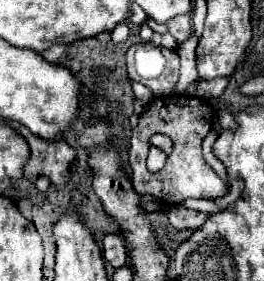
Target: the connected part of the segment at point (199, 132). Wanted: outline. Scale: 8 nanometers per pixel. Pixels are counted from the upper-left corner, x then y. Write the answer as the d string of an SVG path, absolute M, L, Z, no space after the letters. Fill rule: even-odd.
M187 95L175 97L157 97L153 99L145 113L139 117L139 123L133 127L131 135L131 149L129 149L129 163L133 169L133 187L137 193L151 193L163 203L179 203L183 199L217 199L229 193L229 185L207 165L201 153L201 143L207 131L213 129L215 113L207 101ZM153 133L161 133L171 137L173 153L167 157L167 163L161 171L151 173L145 165L147 151L149 151L149 137Z

